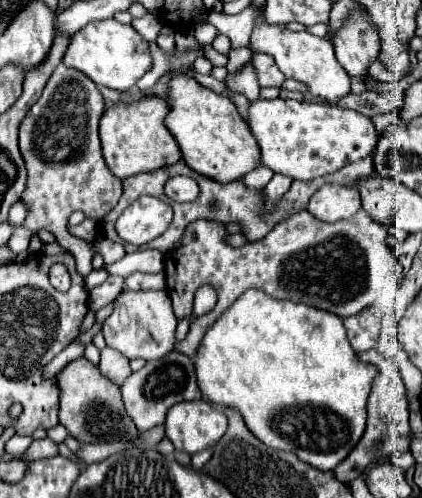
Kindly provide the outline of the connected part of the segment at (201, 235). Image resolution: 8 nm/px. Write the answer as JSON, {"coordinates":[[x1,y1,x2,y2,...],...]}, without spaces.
{"coordinates":[[302,209,302,212,286,218,282,224,276,224,262,240,258,242,248,242,240,248,234,248,226,242,228,232,224,228,222,222,208,222,208,220,194,220,192,224,186,226,180,244,176,248,172,248,170,252,164,254,164,274,166,274,166,290,168,296,172,300,172,308,174,314,178,318,184,316,192,316,192,302,194,302,194,292,202,286,202,284,212,284,218,292,218,302,214,306,214,310,210,310,208,314,194,318,190,324,190,332,182,342,174,344,176,352,182,352,186,356,194,356,194,352,198,350,198,342,202,340,204,332,208,330,208,326,212,322,216,322,220,318,220,314,234,304,234,300,248,288,258,288,264,290,266,294,270,294,272,298,278,300,290,300,290,302,302,302,320,310,328,310,340,318,352,316,356,312,360,312,366,306,372,306,376,300,376,284,368,280,368,260,366,260,366,248,370,246,370,240,366,234,362,234,358,230,358,226,350,220,338,220,334,224,322,222,318,218,314,218,308,210]]}

